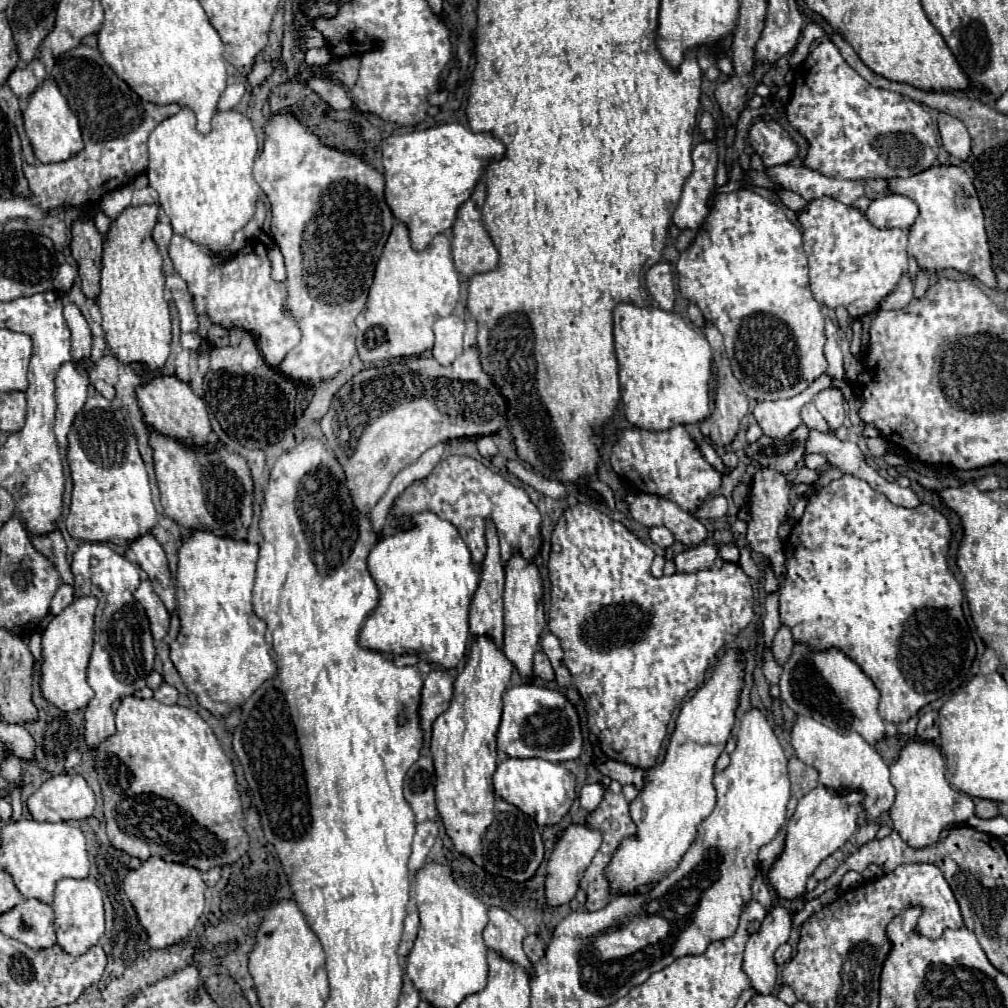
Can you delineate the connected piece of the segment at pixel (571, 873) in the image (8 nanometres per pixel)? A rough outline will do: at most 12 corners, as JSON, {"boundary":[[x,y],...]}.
{"boundary":[[573,824],[557,842],[545,878],[549,906],[575,898],[601,834]]}

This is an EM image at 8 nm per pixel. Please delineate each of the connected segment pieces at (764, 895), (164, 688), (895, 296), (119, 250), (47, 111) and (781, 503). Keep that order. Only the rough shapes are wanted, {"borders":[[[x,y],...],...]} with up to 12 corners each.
{"borders":[[[760,872],[752,884],[752,897],[768,911],[772,897],[768,884]],[[163,682],[155,698],[163,704],[177,702],[177,690]],[[905,274],[881,302],[883,310],[905,308],[913,300],[913,284]],[[157,204],[127,206],[103,244],[101,326],[123,364],[171,344]],[[57,84],[31,94],[23,114],[43,164],[83,148],[79,120]],[[757,468],[747,508],[751,550],[785,578],[777,536],[791,508],[787,478]]]}

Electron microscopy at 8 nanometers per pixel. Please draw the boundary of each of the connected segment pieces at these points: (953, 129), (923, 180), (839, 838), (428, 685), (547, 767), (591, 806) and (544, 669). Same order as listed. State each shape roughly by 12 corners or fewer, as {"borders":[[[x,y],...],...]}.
{"borders":[[[939,114],[941,146],[951,156],[967,160],[971,152],[965,124]],[[961,166],[891,178],[919,206],[909,256],[995,288],[983,208]],[[817,786],[787,822],[769,870],[779,898],[805,894],[857,830],[861,792]],[[431,670],[423,682],[419,718],[425,750],[431,726],[449,708],[453,678]],[[507,758],[495,794],[553,826],[569,812],[575,776],[541,758]],[[585,784],[579,792],[579,804],[595,810],[603,798],[603,784]],[[545,652],[535,654],[533,670],[541,680],[555,680]]]}

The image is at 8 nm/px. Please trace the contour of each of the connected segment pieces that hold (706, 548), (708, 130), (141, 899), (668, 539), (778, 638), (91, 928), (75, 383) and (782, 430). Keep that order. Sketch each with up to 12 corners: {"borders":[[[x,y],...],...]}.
{"borders":[[[699,544],[677,554],[677,572],[709,570],[717,546]],[[709,112],[701,116],[699,130],[705,140],[715,136],[715,120]],[[143,860],[123,890],[149,946],[187,938],[205,906],[197,868]],[[655,526],[649,536],[661,548],[669,548],[675,542],[665,526]],[[787,626],[773,638],[773,656],[783,666],[793,650],[793,638]],[[89,878],[57,882],[57,944],[85,954],[105,930],[103,892]],[[73,362],[57,372],[59,446],[87,398],[89,376]],[[823,374],[793,398],[759,402],[753,410],[763,434],[789,436],[803,422],[801,408],[833,378]]]}

